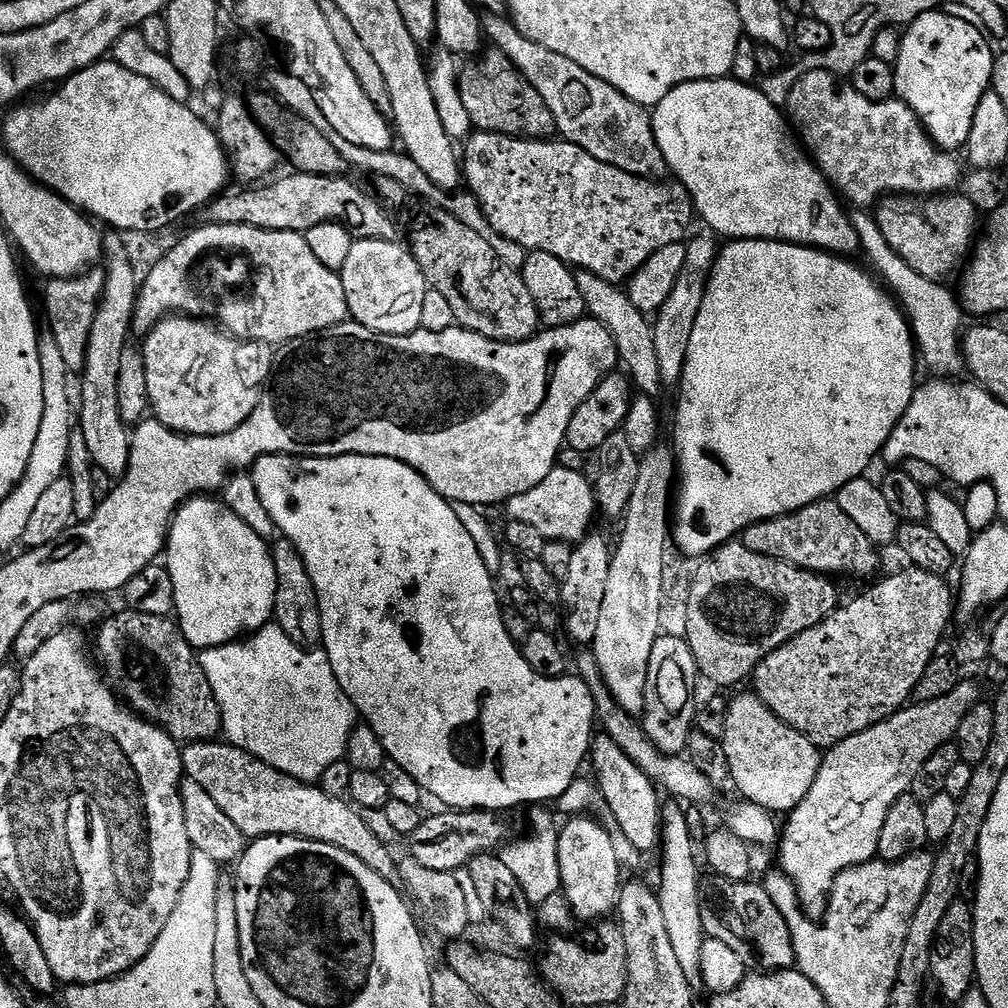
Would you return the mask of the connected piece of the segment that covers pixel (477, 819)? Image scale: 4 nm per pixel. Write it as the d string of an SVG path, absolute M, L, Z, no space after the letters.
M440 810L437 816L421 819L410 837L411 859L428 870L456 872L482 852L497 851L508 839L508 828L497 813L483 810Z

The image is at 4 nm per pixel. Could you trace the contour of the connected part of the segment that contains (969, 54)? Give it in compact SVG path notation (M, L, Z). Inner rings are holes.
M944 10L923 12L917 20L907 25L905 32L908 33L900 44L900 53L894 59L894 67L896 96L915 110L925 132L931 136L937 148L943 148L945 152L952 154L957 151L955 148L963 149L970 138L974 114L985 99L984 91L989 91L992 82L994 55L992 56L992 48L988 45L989 37L971 19L963 20L960 16L947 16L946 13Z

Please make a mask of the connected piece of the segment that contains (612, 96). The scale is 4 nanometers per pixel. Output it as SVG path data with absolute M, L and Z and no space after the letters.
M483 9L480 12L480 27L485 39L519 68L528 81L546 98L546 106L556 113L558 132L570 144L577 144L607 164L618 166L643 180L663 181L669 175L668 164L662 150L654 138L652 118L649 109L643 104L626 98L610 82L582 70L578 62L546 50L546 46L526 38L512 23L509 17L501 13Z

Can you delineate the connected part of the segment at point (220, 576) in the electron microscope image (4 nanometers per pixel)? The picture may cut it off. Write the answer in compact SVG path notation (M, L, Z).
M193 498L188 503L180 507L179 512L172 518L172 527L168 529L168 542L166 545L166 567L170 574L170 582L174 582L174 609L175 619L180 625L180 633L192 643L192 647L197 650L205 648L217 648L223 644L231 644L255 634L261 628L269 627L276 610L276 567L272 561L272 553L265 540L260 538L246 523L232 513L227 505L216 498Z

